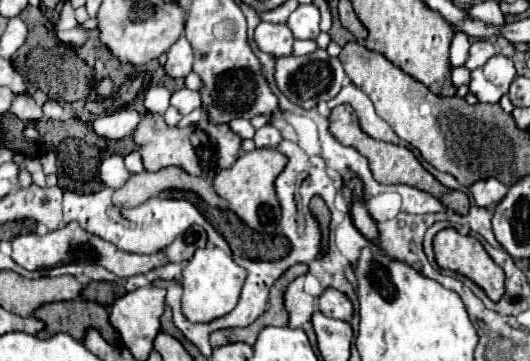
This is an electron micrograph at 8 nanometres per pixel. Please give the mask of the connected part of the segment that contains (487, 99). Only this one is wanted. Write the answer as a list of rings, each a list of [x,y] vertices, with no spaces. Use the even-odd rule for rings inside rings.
[[[494,55],[486,61],[486,65],[470,73],[468,89],[476,95],[480,103],[498,103],[498,99],[504,93],[508,93],[508,87],[514,81],[514,77],[514,63],[508,57]]]

